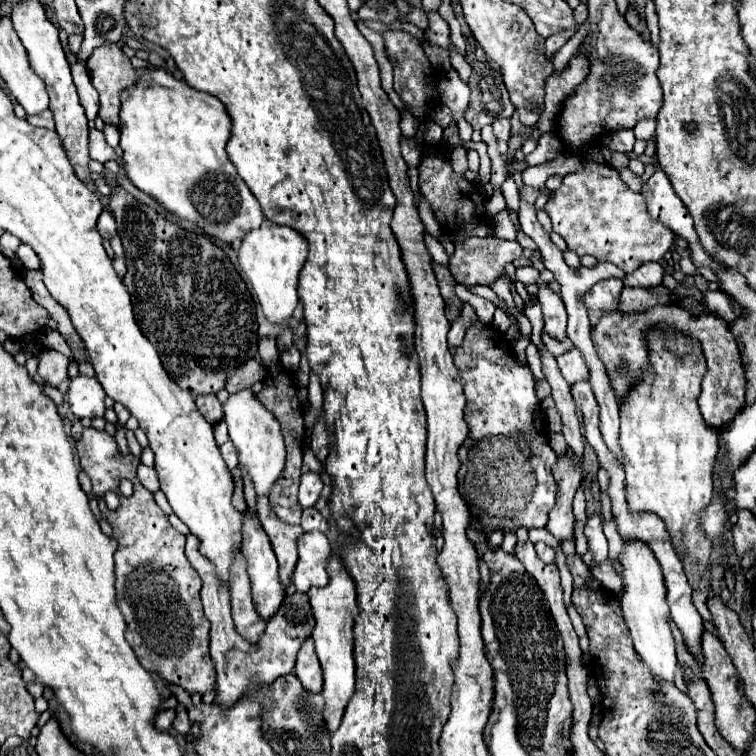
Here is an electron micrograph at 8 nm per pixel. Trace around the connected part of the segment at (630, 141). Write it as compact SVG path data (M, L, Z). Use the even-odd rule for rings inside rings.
M632 129L612 132L608 147L611 151L627 152L632 151L635 142L635 135Z

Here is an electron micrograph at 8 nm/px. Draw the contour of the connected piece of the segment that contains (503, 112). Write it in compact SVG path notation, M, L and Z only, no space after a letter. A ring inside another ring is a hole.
M473 58L471 68L467 84L471 90L471 108L465 114L465 120L473 126L473 130L481 130L499 118L511 118L513 104L503 84L501 68L489 58Z

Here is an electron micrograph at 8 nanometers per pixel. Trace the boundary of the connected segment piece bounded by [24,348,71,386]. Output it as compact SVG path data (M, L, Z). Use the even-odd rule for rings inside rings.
M43 348L39 352L24 351L27 356L37 356L39 358L39 374L51 382L53 386L59 386L65 378L67 378L67 368L71 364L71 358L57 352L57 350L51 350L51 348Z

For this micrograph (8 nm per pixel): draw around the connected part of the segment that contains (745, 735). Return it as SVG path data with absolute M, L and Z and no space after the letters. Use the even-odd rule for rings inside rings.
M669 620L669 626L673 630L673 638L675 638L675 644L677 644L677 660L681 664L687 664L695 676L707 680L707 686L709 686L709 692L711 692L711 698L715 702L715 722L717 722L717 728L719 732L723 734L723 738L739 752L745 750L745 744L751 740L751 734L753 734L753 724L755 724L755 712L751 708L751 704L747 702L747 698L743 696L743 682L739 680L739 672L735 670L733 666L733 660L731 656L725 652L721 640L717 636L713 636L711 632L703 630L703 638L701 638L701 650L703 650L703 660L697 660L689 648L685 646L685 640L683 640L683 634L679 632L679 628L675 628L675 624Z

